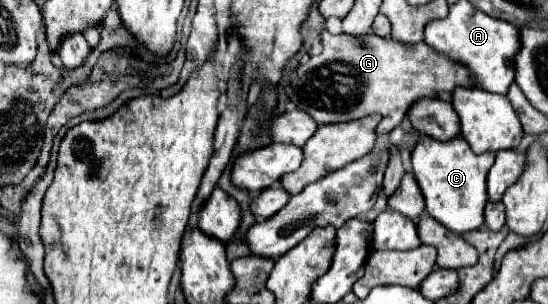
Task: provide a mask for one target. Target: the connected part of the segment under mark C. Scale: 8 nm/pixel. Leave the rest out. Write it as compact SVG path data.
M423 136L411 152L413 174L425 196L425 206L431 218L441 222L447 230L463 234L483 226L483 208L487 204L487 172L495 162L495 154L473 154L463 136L451 140L435 140Z

